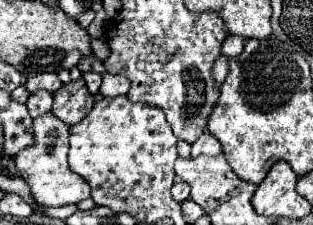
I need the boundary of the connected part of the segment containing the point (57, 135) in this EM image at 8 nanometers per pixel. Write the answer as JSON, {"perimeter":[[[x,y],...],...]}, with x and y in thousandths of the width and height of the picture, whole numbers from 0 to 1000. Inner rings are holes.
{"perimeter":[[[141,507],[134,524],[109,533],[109,622],[115,640],[70,667],[51,711],[51,773],[96,827],[109,889],[134,916],[211,916],[249,907],[288,880],[288,827],[249,773],[217,747],[211,684],[217,684],[217,560],[173,524],[166,507]]]}

